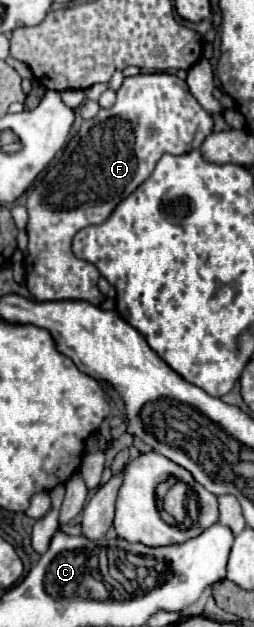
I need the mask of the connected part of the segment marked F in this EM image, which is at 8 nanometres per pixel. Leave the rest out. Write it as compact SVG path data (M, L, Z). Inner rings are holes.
M155 72L155 74L137 74L137 76L131 76L131 78L125 78L123 80L123 84L121 84L121 88L117 90L117 102L115 102L115 106L111 106L109 110L99 110L99 114L95 116L95 118L91 118L91 120L85 120L83 124L81 124L81 128L79 128L79 132L71 138L71 142L65 146L65 150L63 150L63 156L59 158L59 162L53 166L53 168L49 168L49 172L43 176L43 180L29 192L29 196L27 196L27 214L29 214L29 218L27 218L27 236L29 236L29 242L27 242L27 254L25 254L25 260L31 260L29 264L25 264L25 280L27 280L27 288L29 288L29 292L31 292L31 296L37 300L37 302L47 302L47 300L85 300L85 302L89 302L89 304L95 304L95 306L99 306L105 298L103 298L103 294L99 292L99 288L97 288L97 280L99 280L99 270L91 264L91 262L85 262L85 260L79 260L75 254L73 254L73 250L71 250L71 240L73 240L73 236L81 230L81 228L85 228L85 226L91 226L91 224L103 224L109 216L111 216L111 212L117 208L117 204L121 202L121 200L125 200L133 190L137 190L139 186L141 186L141 182L145 182L149 176L151 176L151 172L153 172L153 168L155 168L155 164L159 162L159 158L165 154L165 152L169 152L169 154L187 154L187 152L191 152L191 150L197 150L201 144L203 144L203 140L207 138L207 134L211 134L213 132L213 118L201 108L201 104L189 94L189 88L187 88L187 84L183 82L183 80L179 80L177 76L173 76L173 74L167 74L167 72ZM57 202L87 202L87 204L81 204L81 206L77 206L77 208L73 208L73 210L59 210L59 206L57 206Z

